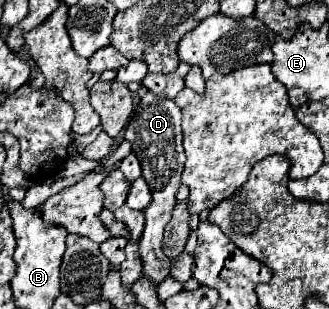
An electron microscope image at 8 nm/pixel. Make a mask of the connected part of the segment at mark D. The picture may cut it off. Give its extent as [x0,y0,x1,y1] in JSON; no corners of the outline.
[125,91,185,285]

